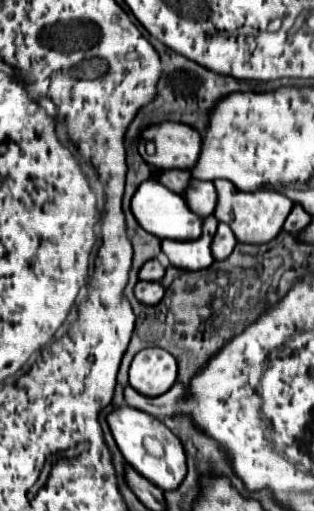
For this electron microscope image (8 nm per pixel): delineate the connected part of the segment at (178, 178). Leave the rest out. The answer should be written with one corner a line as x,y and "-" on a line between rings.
170,169
170,171
160,171
158,173
158,181
174,193
184,193
190,179
192,179
192,173
184,171
184,169

